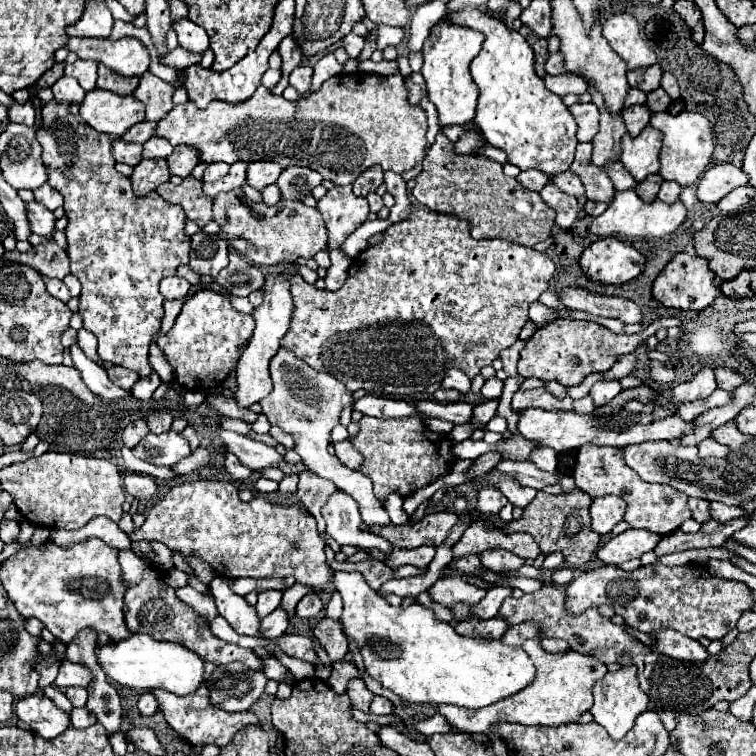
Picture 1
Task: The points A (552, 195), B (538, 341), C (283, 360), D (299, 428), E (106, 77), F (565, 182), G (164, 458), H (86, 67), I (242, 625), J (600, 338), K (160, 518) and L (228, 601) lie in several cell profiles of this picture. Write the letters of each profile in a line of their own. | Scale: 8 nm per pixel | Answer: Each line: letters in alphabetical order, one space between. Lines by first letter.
A
B J
C D
E
F
G
H
I L
K

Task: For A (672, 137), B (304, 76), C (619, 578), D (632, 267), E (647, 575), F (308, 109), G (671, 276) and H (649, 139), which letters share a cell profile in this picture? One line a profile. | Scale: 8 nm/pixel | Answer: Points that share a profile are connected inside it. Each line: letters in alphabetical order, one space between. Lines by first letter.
A
B
C E
D
F
G
H

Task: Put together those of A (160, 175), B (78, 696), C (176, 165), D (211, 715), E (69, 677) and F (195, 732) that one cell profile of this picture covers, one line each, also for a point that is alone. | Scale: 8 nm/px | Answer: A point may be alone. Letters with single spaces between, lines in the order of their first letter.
A
B
C
D F
E

